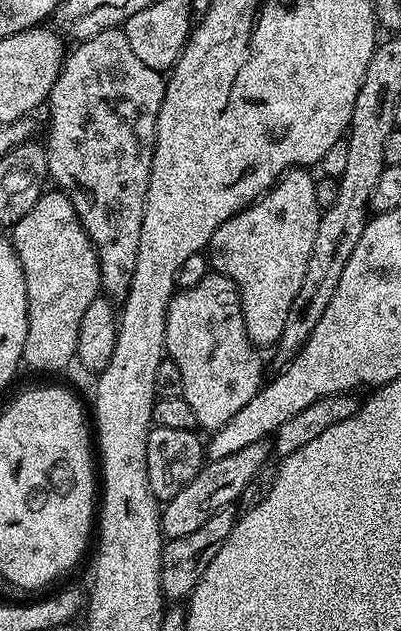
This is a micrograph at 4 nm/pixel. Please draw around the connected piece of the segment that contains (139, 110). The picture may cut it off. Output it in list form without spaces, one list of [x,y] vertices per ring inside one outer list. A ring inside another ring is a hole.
[[[119,27],[100,31],[100,35],[92,35],[86,41],[77,42],[65,54],[65,61],[62,64],[62,72],[52,87],[48,100],[50,107],[50,138],[44,141],[46,150],[46,171],[49,180],[54,180],[57,188],[72,203],[84,231],[89,235],[91,243],[98,250],[98,262],[100,263],[100,275],[102,276],[101,292],[110,299],[125,298],[132,283],[132,275],[136,271],[136,255],[140,251],[140,231],[144,223],[144,207],[148,199],[148,183],[152,175],[152,161],[154,159],[154,144],[156,143],[156,119],[160,115],[160,107],[164,103],[164,91],[166,81],[159,70],[147,67],[143,61],[132,51],[132,47],[126,38],[125,28]]]

